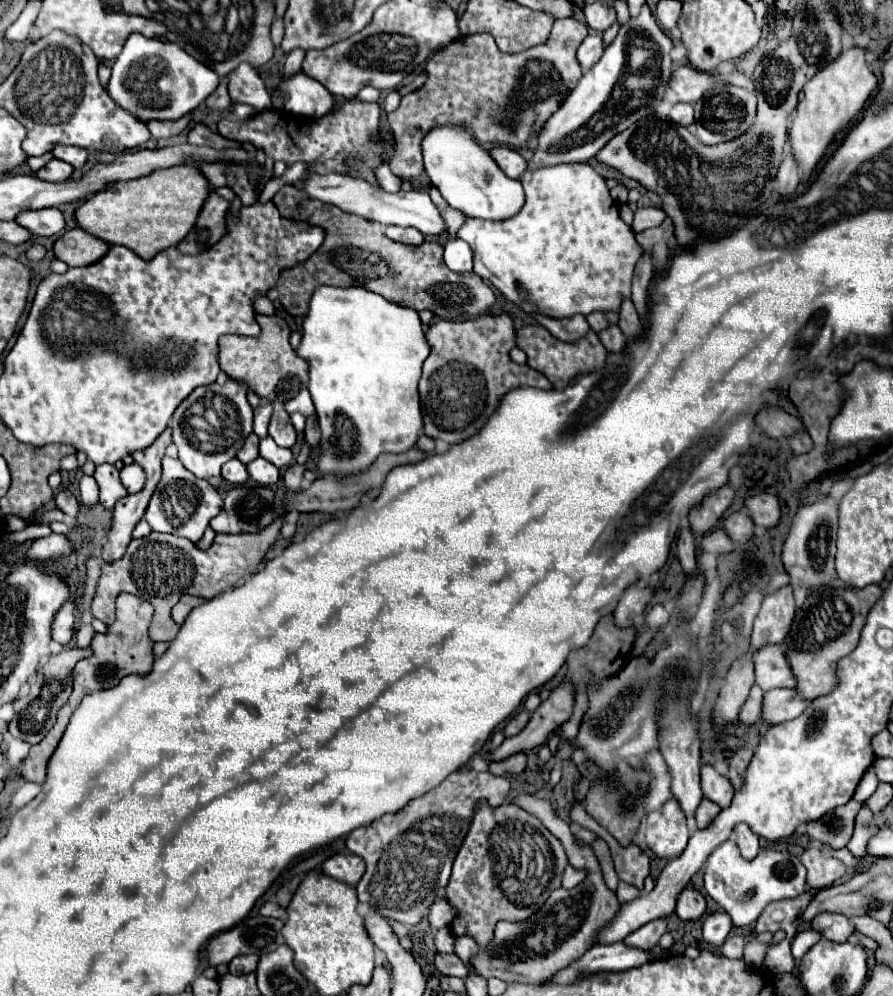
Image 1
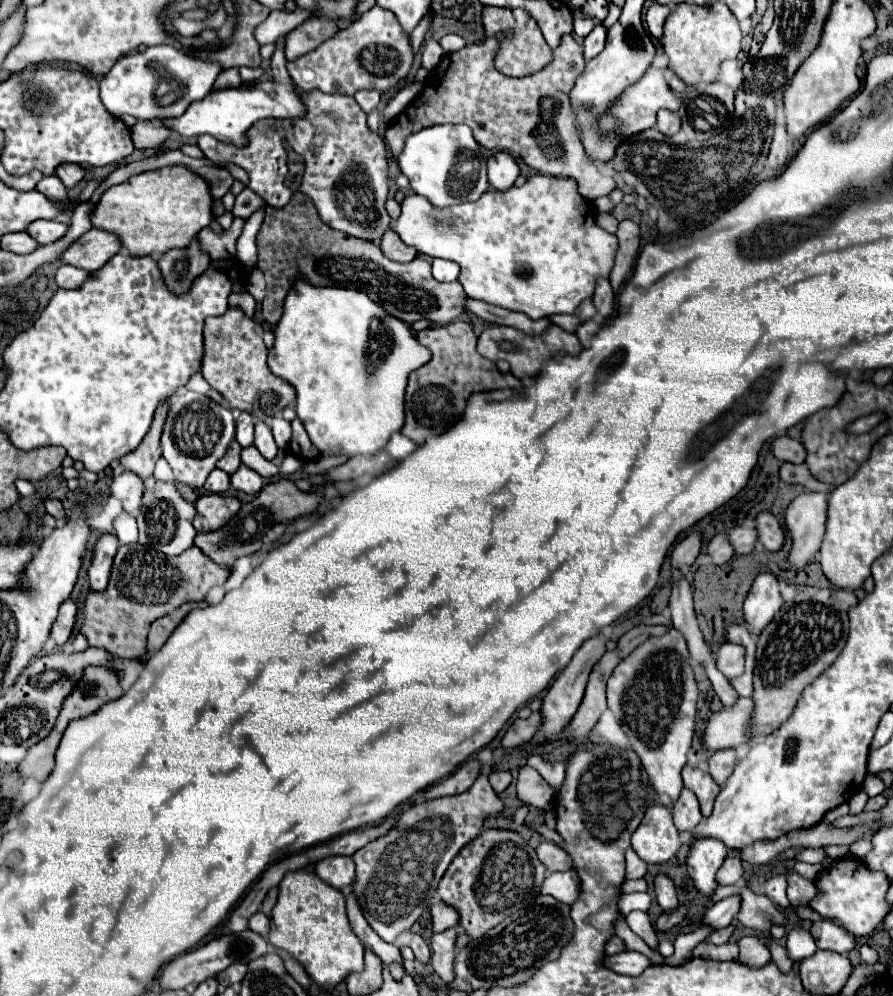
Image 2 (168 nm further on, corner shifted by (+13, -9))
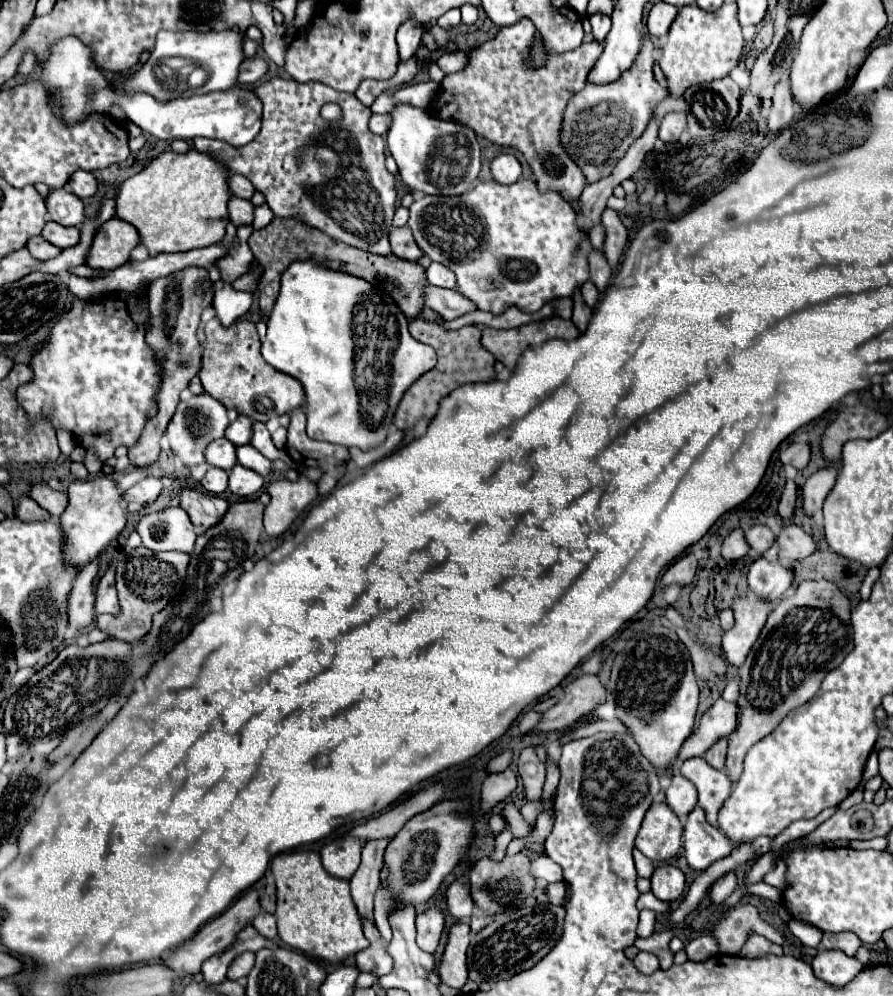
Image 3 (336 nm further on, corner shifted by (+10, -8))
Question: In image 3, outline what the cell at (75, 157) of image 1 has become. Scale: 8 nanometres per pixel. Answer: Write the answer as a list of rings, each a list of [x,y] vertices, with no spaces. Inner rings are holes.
[[[76,171],[72,173],[70,181],[68,181],[68,189],[78,195],[80,199],[88,199],[88,197],[94,197],[96,191],[98,191],[98,181],[92,173],[88,171]]]

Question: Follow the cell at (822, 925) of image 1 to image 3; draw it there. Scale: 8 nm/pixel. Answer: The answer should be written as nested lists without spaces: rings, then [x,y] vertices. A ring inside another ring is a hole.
[[[824,933],[824,937],[822,937],[824,949],[840,949],[846,955],[856,955],[860,945],[862,943],[854,933]]]

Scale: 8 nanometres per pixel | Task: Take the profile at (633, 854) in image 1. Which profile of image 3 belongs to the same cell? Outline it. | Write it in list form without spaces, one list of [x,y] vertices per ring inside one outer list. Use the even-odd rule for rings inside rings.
[[[634,849],[634,861],[636,861],[636,871],[638,871],[638,877],[652,877],[652,871],[654,871],[654,863],[644,857],[638,849]]]

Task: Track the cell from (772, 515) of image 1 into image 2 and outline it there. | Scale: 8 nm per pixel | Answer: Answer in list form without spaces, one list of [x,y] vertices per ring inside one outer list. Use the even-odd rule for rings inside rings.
[[[771,512],[757,514],[757,540],[771,552],[775,552],[783,546],[783,540],[785,540],[783,528]]]

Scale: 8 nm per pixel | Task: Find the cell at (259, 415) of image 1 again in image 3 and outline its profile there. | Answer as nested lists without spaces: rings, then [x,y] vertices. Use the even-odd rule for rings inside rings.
[[[238,415],[230,425],[228,431],[224,435],[232,445],[240,447],[240,445],[248,445],[252,439],[252,423],[246,415]]]

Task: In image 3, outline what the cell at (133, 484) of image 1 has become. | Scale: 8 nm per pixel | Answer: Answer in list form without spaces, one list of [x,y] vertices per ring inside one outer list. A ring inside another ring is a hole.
[[[146,477],[140,483],[136,483],[134,487],[130,487],[124,493],[124,501],[128,511],[140,511],[144,505],[152,503],[158,499],[162,491],[162,481],[158,477]]]

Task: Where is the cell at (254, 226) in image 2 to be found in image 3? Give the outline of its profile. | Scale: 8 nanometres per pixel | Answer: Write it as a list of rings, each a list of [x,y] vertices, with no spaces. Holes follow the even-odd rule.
[[[250,225],[238,227],[236,235],[238,235],[240,245],[234,251],[228,251],[226,255],[216,261],[221,273],[221,279],[224,279],[226,283],[234,283],[238,277],[242,277],[248,271],[250,261],[254,259],[252,251],[248,247],[248,237],[252,235],[252,227]]]

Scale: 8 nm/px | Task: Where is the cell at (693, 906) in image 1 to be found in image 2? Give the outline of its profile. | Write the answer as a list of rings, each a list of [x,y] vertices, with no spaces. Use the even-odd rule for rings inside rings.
[[[661,874],[655,878],[655,892],[657,892],[657,902],[663,908],[663,912],[671,912],[671,910],[679,908],[675,886],[667,876]]]

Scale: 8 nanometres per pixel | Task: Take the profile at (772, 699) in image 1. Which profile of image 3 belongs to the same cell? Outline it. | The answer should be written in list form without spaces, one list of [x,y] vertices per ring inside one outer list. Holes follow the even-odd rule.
[[[718,699],[700,719],[698,727],[692,731],[692,735],[684,741],[684,747],[678,755],[678,759],[690,759],[690,757],[702,757],[706,749],[716,743],[720,737],[728,737],[736,729],[736,715],[738,707],[736,703],[728,703],[724,699]]]

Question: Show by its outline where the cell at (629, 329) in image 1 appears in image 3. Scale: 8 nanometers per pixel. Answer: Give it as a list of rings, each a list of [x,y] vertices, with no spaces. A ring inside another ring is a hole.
[[[596,249],[596,251],[592,251],[588,255],[588,265],[590,265],[590,279],[594,281],[594,285],[600,291],[604,291],[608,281],[610,281],[610,277],[612,277],[612,269],[610,269],[606,257]]]

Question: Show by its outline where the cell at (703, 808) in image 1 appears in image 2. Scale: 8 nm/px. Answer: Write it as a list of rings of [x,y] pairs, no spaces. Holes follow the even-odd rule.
[[[683,790],[679,800],[675,802],[675,808],[673,808],[673,820],[675,820],[675,826],[679,832],[691,832],[699,820],[701,820],[701,810],[699,810],[699,802],[697,802],[697,796],[691,792],[691,790]]]

